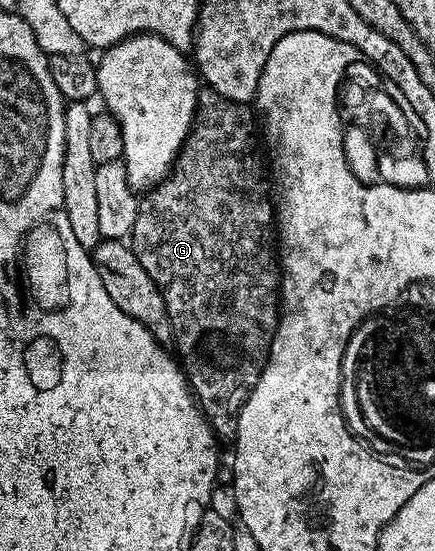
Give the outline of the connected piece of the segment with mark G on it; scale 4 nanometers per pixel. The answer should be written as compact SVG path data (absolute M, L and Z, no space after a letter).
M207 88L201 89L196 95L196 117L192 129L188 131L188 138L177 154L171 170L168 171L168 177L143 195L138 220L134 220L134 228L130 235L130 245L134 256L138 256L138 264L142 264L146 272L150 272L150 280L154 280L154 284L166 300L166 308L172 321L174 346L175 349L180 349L178 358L182 363L189 387L204 417L212 423L212 430L220 440L235 439L236 417L240 414L240 409L248 399L254 384L258 384L258 380L264 375L264 365L268 362L268 353L272 350L272 340L279 322L280 274L278 250L274 245L274 198L270 193L269 179L266 177L265 159L262 154L260 159L260 154L256 151L256 134L258 138L257 119L245 103L235 102Z

